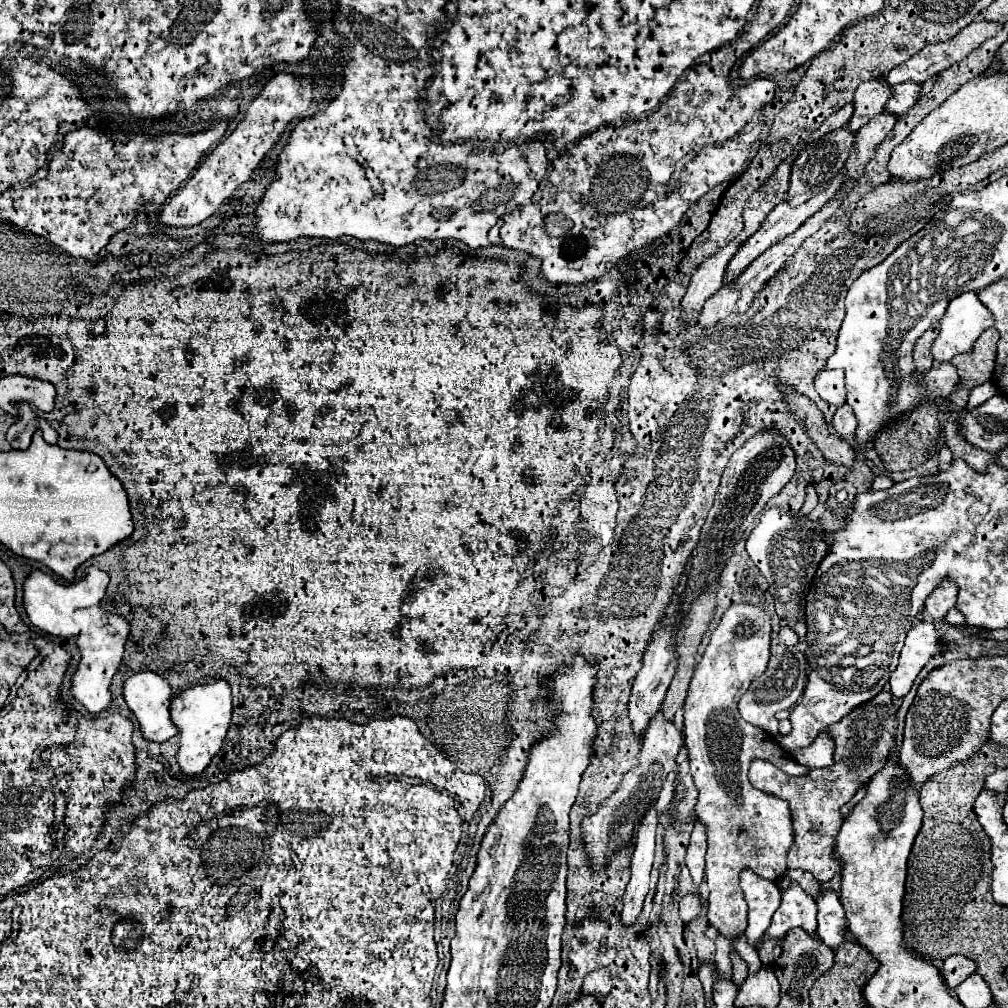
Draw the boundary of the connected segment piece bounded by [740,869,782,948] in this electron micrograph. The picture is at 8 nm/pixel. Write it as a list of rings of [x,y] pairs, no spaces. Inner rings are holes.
[[[751,870],[740,873],[740,887],[748,902],[748,928],[744,932],[746,942],[756,948],[760,936],[768,930],[772,914],[780,906],[780,890],[774,882],[754,876]]]

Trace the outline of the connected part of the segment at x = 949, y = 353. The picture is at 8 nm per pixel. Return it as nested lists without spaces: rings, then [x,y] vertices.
[[[966,292],[966,294],[960,294],[956,296],[950,304],[948,304],[948,310],[946,314],[942,316],[940,320],[940,332],[938,332],[938,338],[934,340],[932,344],[932,356],[934,360],[938,362],[946,362],[946,360],[952,360],[956,354],[964,354],[964,352],[972,352],[976,340],[980,338],[980,334],[994,326],[994,316],[992,312],[978,300],[976,292]]]

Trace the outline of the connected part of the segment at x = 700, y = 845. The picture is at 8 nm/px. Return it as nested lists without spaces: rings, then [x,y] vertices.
[[[702,822],[694,824],[692,836],[690,836],[690,846],[686,852],[686,864],[690,868],[690,874],[694,878],[694,884],[698,886],[704,878],[704,854],[706,854],[708,842],[706,842],[706,828]]]

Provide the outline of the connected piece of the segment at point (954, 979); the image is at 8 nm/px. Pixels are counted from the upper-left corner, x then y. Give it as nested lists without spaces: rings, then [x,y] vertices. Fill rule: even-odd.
[[[952,956],[952,958],[944,960],[940,974],[946,980],[948,988],[956,988],[962,980],[972,976],[974,970],[976,970],[976,964],[972,960],[968,960],[966,956]]]

